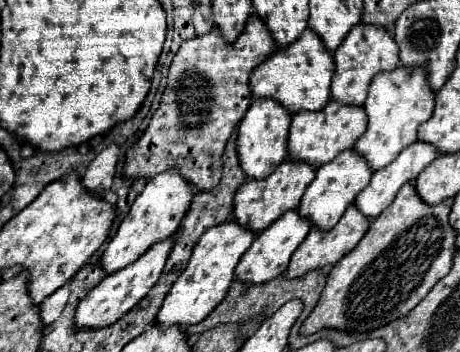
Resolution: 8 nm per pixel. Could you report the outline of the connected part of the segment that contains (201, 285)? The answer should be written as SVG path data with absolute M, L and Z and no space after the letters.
M227 222L215 228L209 228L199 238L197 246L193 246L193 254L185 270L181 272L177 282L173 282L173 286L169 288L169 294L165 296L165 302L161 304L161 312L157 312L155 324L159 328L169 328L169 326L185 328L209 316L209 312L225 298L233 282L233 268L253 240L255 240L255 234L241 228L237 222Z

